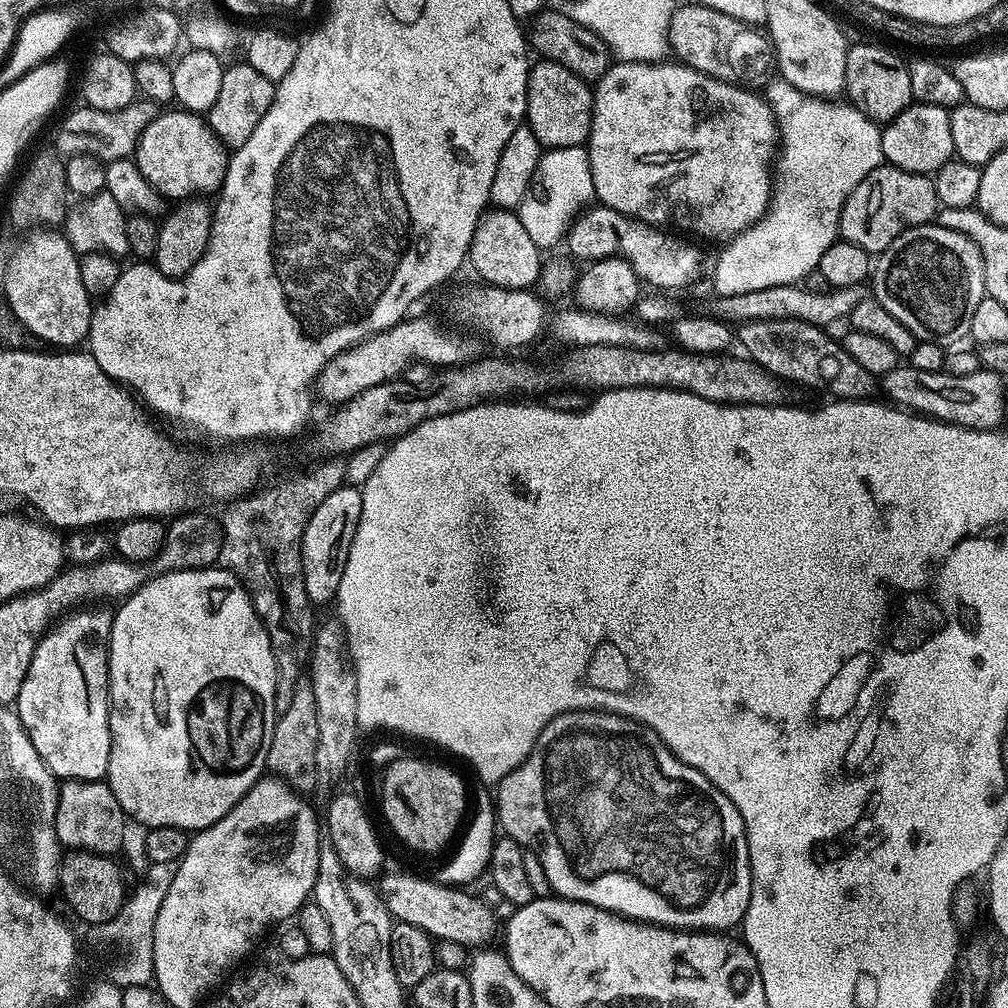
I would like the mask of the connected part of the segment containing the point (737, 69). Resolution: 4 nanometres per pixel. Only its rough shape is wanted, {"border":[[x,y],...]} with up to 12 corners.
{"border":[[673,7],[679,63],[748,86],[775,63],[771,39],[730,14]]}

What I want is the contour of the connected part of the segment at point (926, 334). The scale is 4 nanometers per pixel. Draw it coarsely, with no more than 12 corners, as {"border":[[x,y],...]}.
{"border":[[919,224],[879,253],[876,299],[956,346],[986,295],[969,236]]}

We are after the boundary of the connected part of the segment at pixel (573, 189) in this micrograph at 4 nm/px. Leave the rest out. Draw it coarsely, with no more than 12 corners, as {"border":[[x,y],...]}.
{"border":[[587,147],[540,157],[518,215],[541,250],[593,196]]}

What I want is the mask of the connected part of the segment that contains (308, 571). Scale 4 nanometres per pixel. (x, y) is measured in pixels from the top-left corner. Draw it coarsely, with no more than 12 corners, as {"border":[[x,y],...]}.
{"border":[[341,486],[310,514],[302,574],[313,605],[335,601],[362,491]]}

